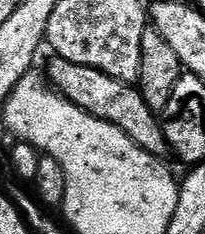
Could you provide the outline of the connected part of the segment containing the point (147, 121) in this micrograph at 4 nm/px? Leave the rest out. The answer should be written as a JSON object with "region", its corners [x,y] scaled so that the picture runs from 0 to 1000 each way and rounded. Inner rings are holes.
{"region":[[[288,244],[249,261],[259,269],[239,278],[234,303],[224,299],[229,333],[249,368],[268,372],[293,402],[317,406],[346,440],[380,449],[420,483],[595,551],[615,585],[634,585],[654,620],[712,637],[712,654],[766,671],[824,658],[829,632],[800,581],[785,496],[741,474],[732,449],[712,449],[678,368],[600,355],[478,295],[439,295],[420,278],[361,278],[361,261],[322,261]]]}

